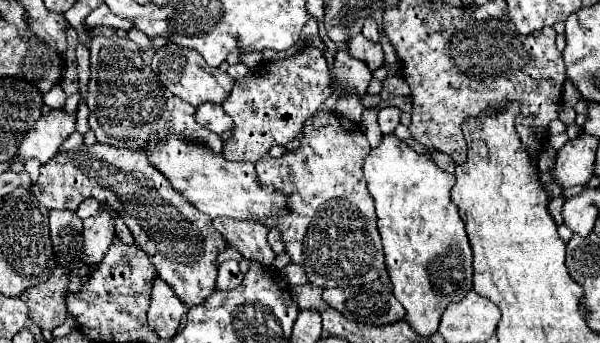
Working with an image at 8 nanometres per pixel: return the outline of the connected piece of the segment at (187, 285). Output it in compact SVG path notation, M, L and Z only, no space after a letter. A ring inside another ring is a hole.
M97 142L93 146L81 146L79 152L59 152L41 166L41 176L31 192L49 210L77 210L87 198L111 204L123 216L135 244L153 258L157 274L173 288L185 306L205 304L213 294L217 278L215 260L225 248L225 240L213 228L211 218L175 192L169 180L149 164L141 150Z

